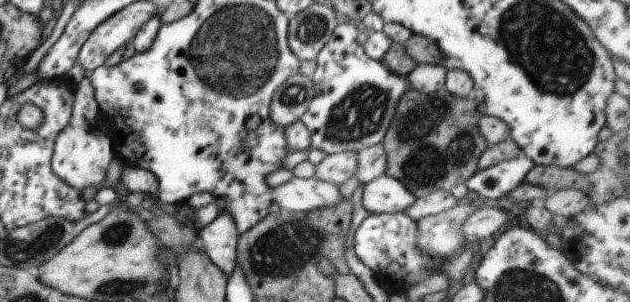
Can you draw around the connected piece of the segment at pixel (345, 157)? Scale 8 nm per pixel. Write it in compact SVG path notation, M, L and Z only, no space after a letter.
M345 151L327 154L324 161L315 166L314 177L340 186L355 175L357 165L357 152Z

